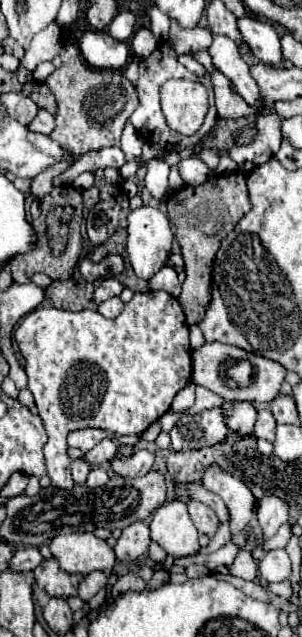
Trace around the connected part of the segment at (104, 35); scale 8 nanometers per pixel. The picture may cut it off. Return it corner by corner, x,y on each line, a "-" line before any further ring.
88,30
85,38
81,38
81,46
90,46
80,50
85,61
91,65
91,67
97,67
97,69
121,69
127,65
127,59
129,59
129,49
123,41
117,41
113,39
106,31
92,31

